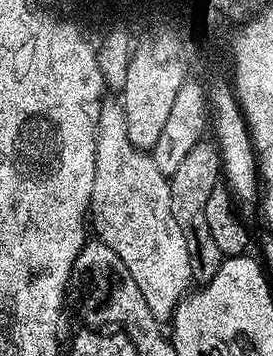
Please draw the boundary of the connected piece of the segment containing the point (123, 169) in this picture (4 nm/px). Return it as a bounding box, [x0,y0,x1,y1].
[89,101,192,324]

